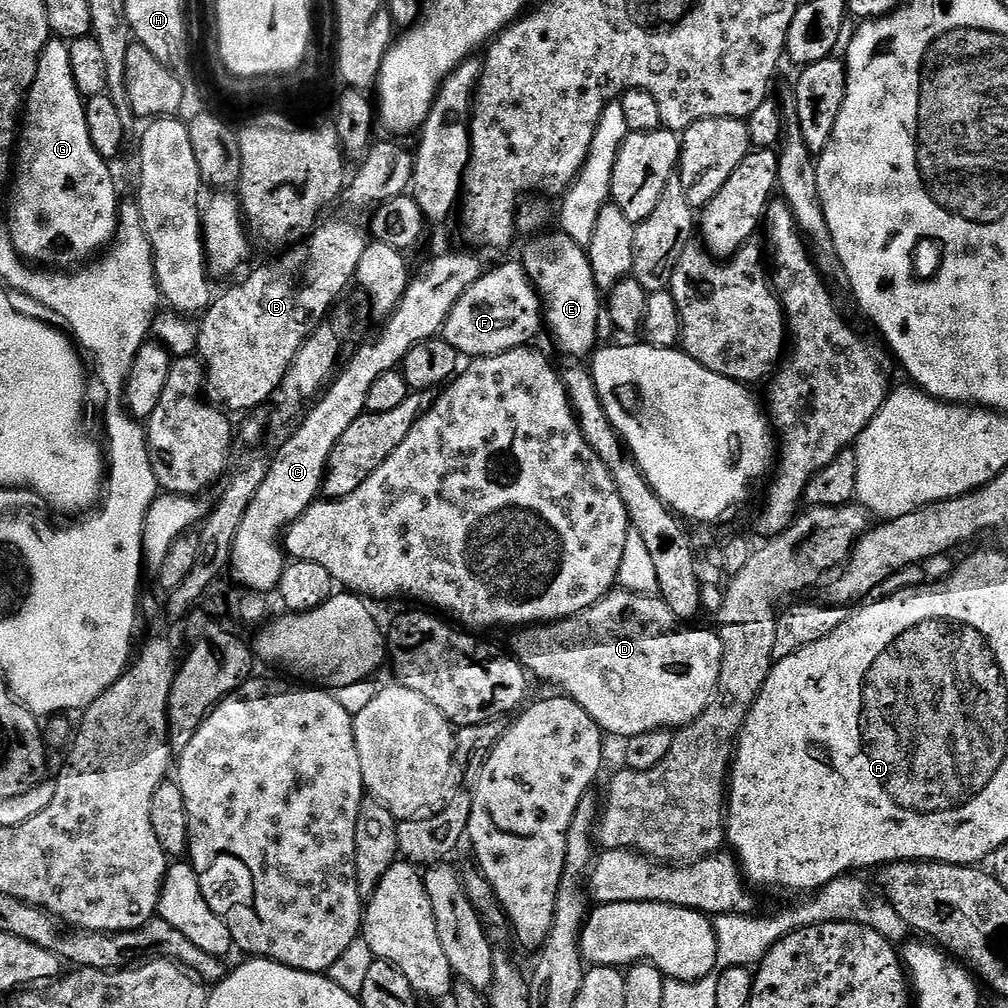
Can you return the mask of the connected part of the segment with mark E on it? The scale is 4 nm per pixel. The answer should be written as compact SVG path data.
M564 232L533 235L524 248L522 263L543 304L543 323L552 340L568 356L591 357L597 347L596 327L602 324L602 292L596 287L587 251Z

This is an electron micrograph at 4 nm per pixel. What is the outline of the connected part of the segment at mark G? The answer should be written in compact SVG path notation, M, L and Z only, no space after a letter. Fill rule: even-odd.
M59 38L49 39L40 55L38 74L22 109L18 159L14 164L16 189L12 192L10 237L23 261L52 270L72 270L87 265L113 243L118 227L118 199L116 180L108 168L111 168L109 161L102 159L98 150L94 150L94 142L90 142L90 130L86 126L86 100L80 95L70 70L68 44Z

